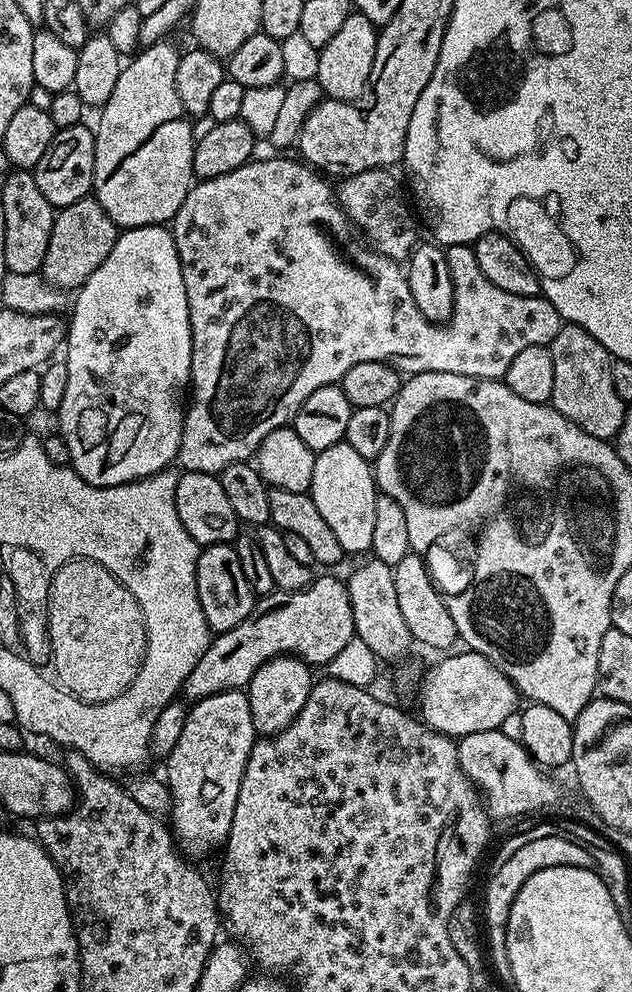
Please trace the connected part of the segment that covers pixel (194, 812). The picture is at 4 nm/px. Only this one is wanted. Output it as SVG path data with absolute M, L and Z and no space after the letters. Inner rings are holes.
M226 690L212 697L204 697L191 705L186 726L174 750L166 757L168 777L166 783L172 795L170 831L185 857L204 856L228 839L230 822L234 818L234 806L238 802L238 790L242 786L242 774L250 758L250 750L258 737L254 730L254 718L250 718L250 702L247 691Z

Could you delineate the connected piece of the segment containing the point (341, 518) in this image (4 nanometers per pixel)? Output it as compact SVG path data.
M345 442L316 453L310 495L326 526L334 530L338 546L346 554L365 552L374 542L374 502L378 495L373 465Z

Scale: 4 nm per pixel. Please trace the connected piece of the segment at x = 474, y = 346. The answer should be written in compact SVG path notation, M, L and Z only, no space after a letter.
M276 154L273 160L253 158L247 164L238 166L238 170L230 170L230 174L222 174L218 178L210 178L193 183L190 194L186 194L186 202L178 206L178 214L170 221L170 231L178 258L182 266L182 282L186 282L186 302L190 306L190 334L192 335L192 382L190 399L184 414L184 429L178 457L179 467L186 472L210 472L219 474L223 468L231 464L248 462L260 449L262 438L270 434L270 430L291 425L298 414L302 402L327 384L340 382L352 366L359 363L376 362L388 364L400 374L417 376L423 372L441 372L442 374L462 374L470 378L483 380L503 380L506 370L510 370L510 362L526 346L551 345L561 326L558 310L543 295L523 296L510 294L506 290L498 290L482 270L478 270L478 258L475 251L466 244L447 245L450 278L454 282L454 310L446 324L432 324L418 310L418 306L410 302L405 285L388 284L387 256L377 252L363 239L358 238L348 215L340 208L340 201L334 195L334 188L327 184L321 173L313 170L299 159L287 160L286 155Z

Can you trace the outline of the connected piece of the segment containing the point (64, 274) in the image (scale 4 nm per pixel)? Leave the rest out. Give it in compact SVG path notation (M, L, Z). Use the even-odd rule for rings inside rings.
M86 195L78 202L59 209L50 230L50 246L46 246L46 258L40 267L40 275L61 290L78 290L106 262L110 250L118 235L116 223L102 210L102 206L91 195Z

